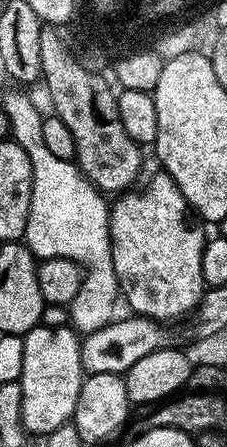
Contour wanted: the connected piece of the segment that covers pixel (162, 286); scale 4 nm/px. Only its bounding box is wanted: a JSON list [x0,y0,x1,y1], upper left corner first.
[109,173,207,325]

